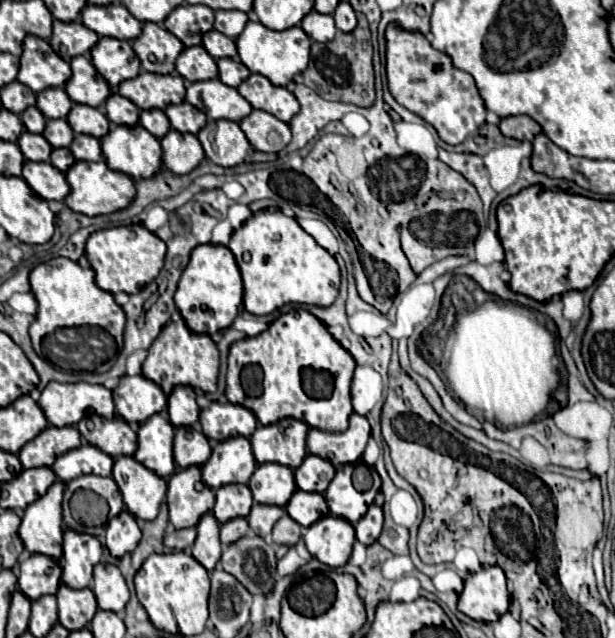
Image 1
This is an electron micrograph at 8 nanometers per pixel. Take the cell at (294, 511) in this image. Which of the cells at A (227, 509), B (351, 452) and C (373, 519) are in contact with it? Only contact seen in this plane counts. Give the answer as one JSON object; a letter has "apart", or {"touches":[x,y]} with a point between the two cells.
{"A":"apart","B":"apart","C":"apart"}

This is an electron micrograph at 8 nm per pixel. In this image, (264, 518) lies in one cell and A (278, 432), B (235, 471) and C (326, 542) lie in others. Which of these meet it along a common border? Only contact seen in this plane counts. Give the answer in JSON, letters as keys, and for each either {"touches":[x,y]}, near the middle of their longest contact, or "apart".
{"A":"apart","B":"apart","C":"apart"}

